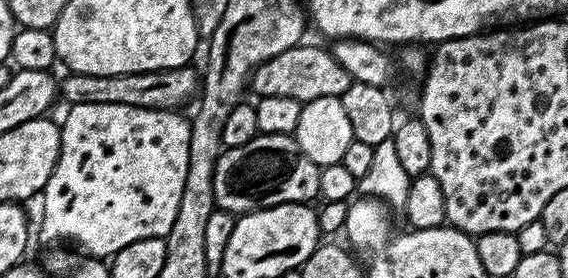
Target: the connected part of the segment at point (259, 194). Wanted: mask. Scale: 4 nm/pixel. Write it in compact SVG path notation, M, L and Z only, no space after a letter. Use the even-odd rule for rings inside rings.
M260 133L241 147L224 149L220 153L217 167L213 171L215 203L218 208L236 215L253 213L257 209L268 209L285 203L311 203L319 197L319 171L320 166L315 165L313 159L305 155L305 151L301 151L294 136L285 133Z

